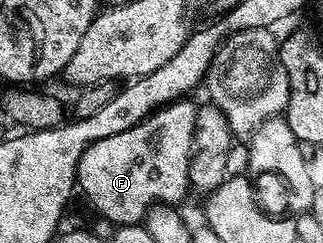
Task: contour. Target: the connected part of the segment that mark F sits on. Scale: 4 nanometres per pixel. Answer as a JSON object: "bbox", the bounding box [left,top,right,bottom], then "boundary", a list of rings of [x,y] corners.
{"bbox":[77,100,198,226],"boundary":[[[182,100],[173,102],[170,106],[162,106],[148,118],[143,119],[138,126],[132,126],[130,130],[119,132],[115,136],[107,136],[103,140],[95,140],[91,145],[85,149],[83,156],[77,165],[77,186],[85,193],[85,198],[106,218],[107,221],[113,222],[117,226],[136,226],[144,223],[145,214],[155,205],[162,206],[177,206],[185,198],[185,193],[190,193],[191,187],[189,185],[189,157],[193,151],[193,133],[195,132],[195,116],[197,115],[198,107],[192,106],[189,100]]]}

